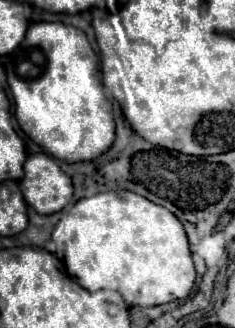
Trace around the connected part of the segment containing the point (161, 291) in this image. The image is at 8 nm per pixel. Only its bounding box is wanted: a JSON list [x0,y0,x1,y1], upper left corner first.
[45,190,196,306]

